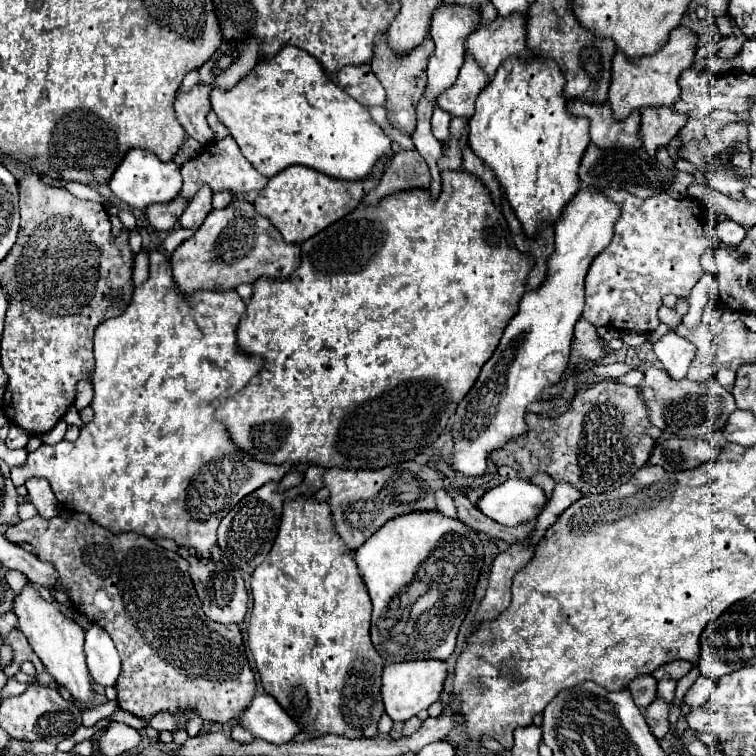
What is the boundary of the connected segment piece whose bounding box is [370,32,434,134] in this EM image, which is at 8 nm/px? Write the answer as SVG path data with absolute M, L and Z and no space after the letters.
M384 34L376 36L376 44L374 44L374 56L372 56L372 72L376 74L376 78L380 80L380 84L384 86L388 100L386 100L386 110L388 110L388 120L390 124L404 132L404 134L412 134L416 128L416 104L420 100L420 96L424 94L426 88L426 62L432 54L434 48L434 40L432 36L428 36L420 46L416 46L414 50L406 52L406 54L396 54Z

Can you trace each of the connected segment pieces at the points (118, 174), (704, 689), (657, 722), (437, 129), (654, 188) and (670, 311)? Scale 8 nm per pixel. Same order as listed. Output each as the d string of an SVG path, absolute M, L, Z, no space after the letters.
M132 148L124 156L124 160L120 162L120 166L112 174L112 178L108 180L108 186L122 202L126 202L132 208L142 210L156 202L170 202L172 198L176 198L180 194L180 190L182 190L180 166L176 166L174 162L162 162L156 154L152 154L148 150Z
M698 676L698 680L688 688L688 692L684 696L684 704L688 708L692 708L692 710L698 708L698 706L702 706L712 696L714 688L716 688L714 680L710 680L706 676Z
M656 698L646 710L644 710L644 718L648 722L650 732L654 734L654 738L662 740L666 736L666 732L670 730L670 722L668 722L668 708L670 704Z
M436 106L436 110L434 110L434 114L432 114L432 132L434 132L434 136L440 140L440 142L446 142L446 138L448 138L448 126L450 126L450 120L452 120L452 116L446 112L446 110L440 110L438 106Z
M590 144L580 160L580 170L578 170L580 182L584 186L594 186L594 188L624 188L630 194L636 194L640 198L656 196L662 190L668 190L670 184L674 182L676 172L664 168L658 164L654 156L648 156L644 148L634 150L634 148L598 148L596 144Z
M660 306L658 318L660 318L662 324L666 324L666 326L670 326L670 328L676 328L676 326L682 322L682 316L680 316L674 308L668 308L668 306Z

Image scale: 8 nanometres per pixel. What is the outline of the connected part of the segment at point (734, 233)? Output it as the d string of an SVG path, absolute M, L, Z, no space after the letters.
M724 220L724 222L716 224L716 236L726 246L738 246L744 240L746 230L742 226L736 226L736 222L732 222L732 220Z

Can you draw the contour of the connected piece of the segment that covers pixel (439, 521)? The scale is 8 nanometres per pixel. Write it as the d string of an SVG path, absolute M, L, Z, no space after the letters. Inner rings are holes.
M436 510L412 512L386 522L356 550L354 558L374 604L370 634L382 660L386 664L426 658L446 660L454 652L458 628L472 604L474 586L482 570L484 546L478 534L458 518L448 518ZM424 560L428 560L426 578L430 580L428 572L436 572L434 584L440 594L428 612L412 616L414 598L408 596L408 586L416 582ZM440 570L444 570L444 578Z

